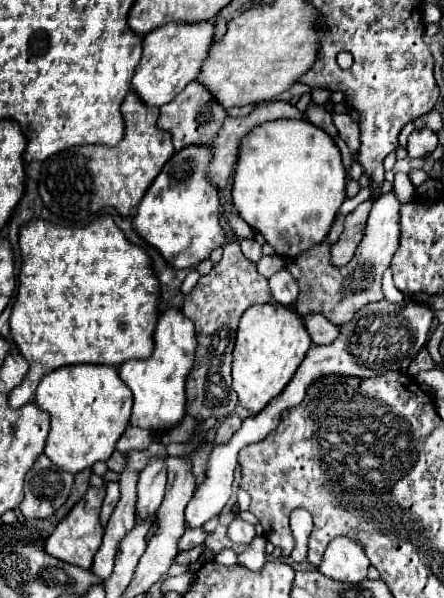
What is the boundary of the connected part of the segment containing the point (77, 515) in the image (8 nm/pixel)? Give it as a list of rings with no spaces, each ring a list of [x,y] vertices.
[[[88,488],[86,496],[70,510],[70,514],[56,526],[52,536],[46,540],[46,552],[50,556],[86,570],[92,568],[94,554],[98,552],[102,544],[102,534],[104,534],[104,528],[100,524],[100,508],[102,508],[104,496],[106,496],[104,488]]]

